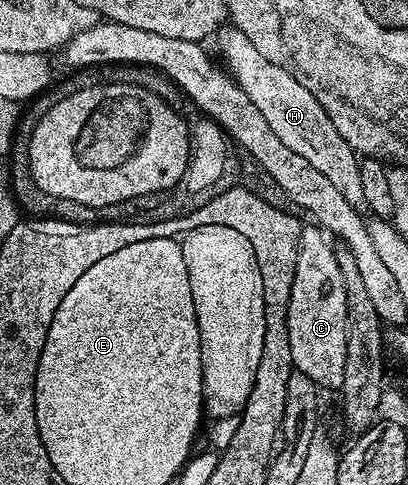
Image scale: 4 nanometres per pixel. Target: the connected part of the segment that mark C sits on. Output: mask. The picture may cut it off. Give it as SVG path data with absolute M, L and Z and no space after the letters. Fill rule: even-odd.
M318 225L304 226L299 238L297 273L293 273L293 289L289 297L287 324L289 325L289 350L293 353L295 370L305 373L305 377L309 377L309 381L313 381L320 389L342 388L345 377L345 341L347 340L345 281L341 281L341 269L337 269L337 257L332 240L328 232Z

